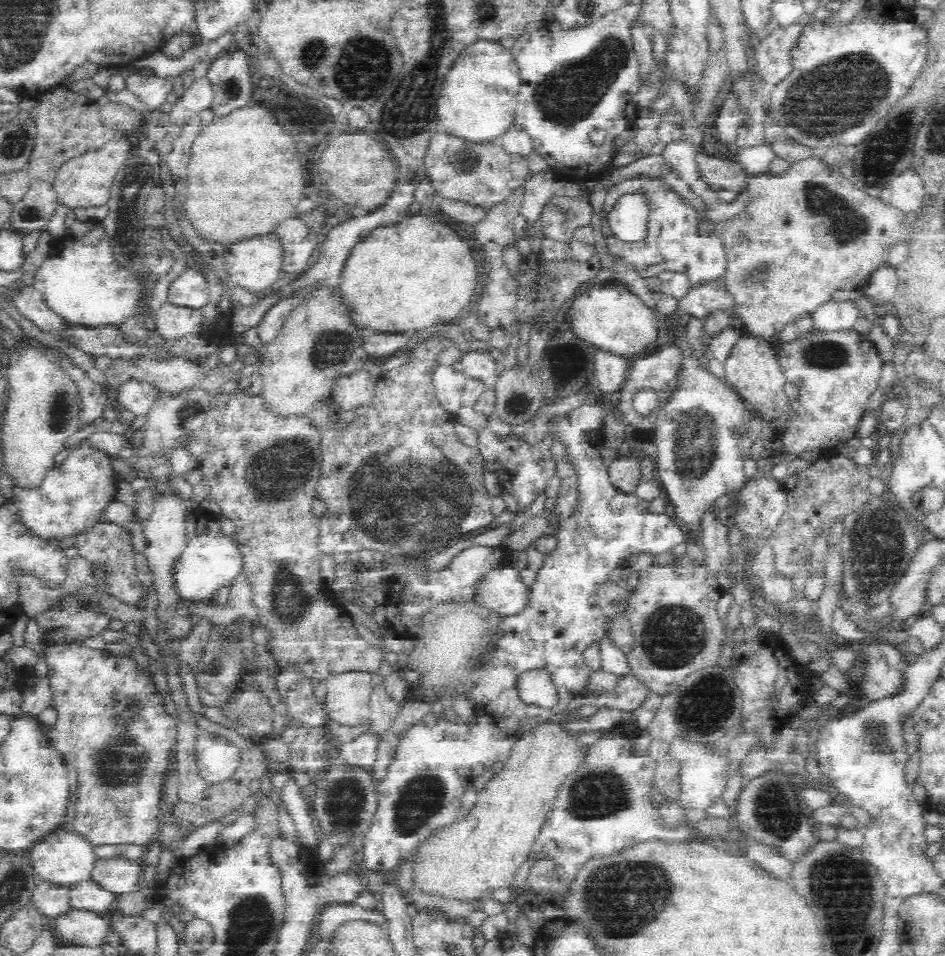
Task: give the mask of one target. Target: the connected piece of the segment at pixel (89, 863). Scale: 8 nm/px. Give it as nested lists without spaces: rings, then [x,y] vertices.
[[[59,828],[27,851],[28,862],[37,881],[48,881],[53,885],[70,888],[79,882],[90,880],[98,859],[94,855],[94,847],[80,834]]]

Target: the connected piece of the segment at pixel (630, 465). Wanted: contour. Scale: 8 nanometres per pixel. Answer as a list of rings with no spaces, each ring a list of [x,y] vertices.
[[[622,456],[607,467],[608,478],[614,489],[620,494],[635,493],[638,482],[642,478],[640,460],[636,457]]]

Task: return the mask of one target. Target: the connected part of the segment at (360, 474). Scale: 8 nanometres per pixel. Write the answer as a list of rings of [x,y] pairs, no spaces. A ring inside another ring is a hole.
[[[445,337],[430,338],[414,348],[414,356],[410,360],[395,369],[385,372],[375,383],[374,394],[370,402],[364,407],[357,408],[355,417],[346,425],[346,430],[342,432],[326,432],[321,441],[321,473],[316,486],[316,497],[326,504],[326,510],[319,517],[319,532],[316,542],[316,552],[322,556],[333,554],[348,554],[354,551],[370,550],[375,555],[387,556],[388,554],[410,554],[416,549],[418,552],[429,551],[432,554],[442,552],[448,546],[454,546],[462,540],[464,534],[476,532],[480,528],[491,528],[495,520],[494,513],[491,511],[491,498],[488,496],[483,484],[482,467],[483,458],[478,448],[466,446],[458,440],[453,428],[453,413],[442,409],[436,400],[433,389],[433,374],[439,365],[438,359],[441,353],[450,346],[457,346]]]

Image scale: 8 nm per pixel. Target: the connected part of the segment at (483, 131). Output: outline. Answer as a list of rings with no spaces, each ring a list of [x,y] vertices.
[[[476,41],[467,46],[455,60],[446,74],[437,98],[438,132],[446,133],[468,141],[474,145],[484,145],[499,139],[512,126],[517,107],[520,86],[520,69],[516,68],[516,59],[510,50],[496,41]]]

